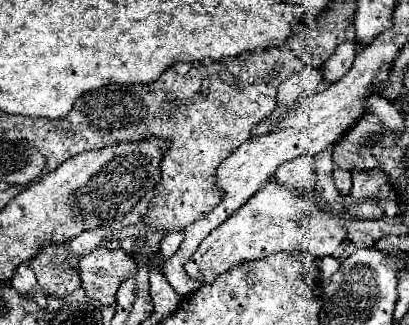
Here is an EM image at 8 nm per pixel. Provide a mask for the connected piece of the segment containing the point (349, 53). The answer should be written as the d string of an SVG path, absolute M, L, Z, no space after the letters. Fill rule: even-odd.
M345 41L341 43L335 53L323 63L323 79L325 81L339 81L353 65L353 59L355 59L355 53L357 53L357 45L355 41Z

